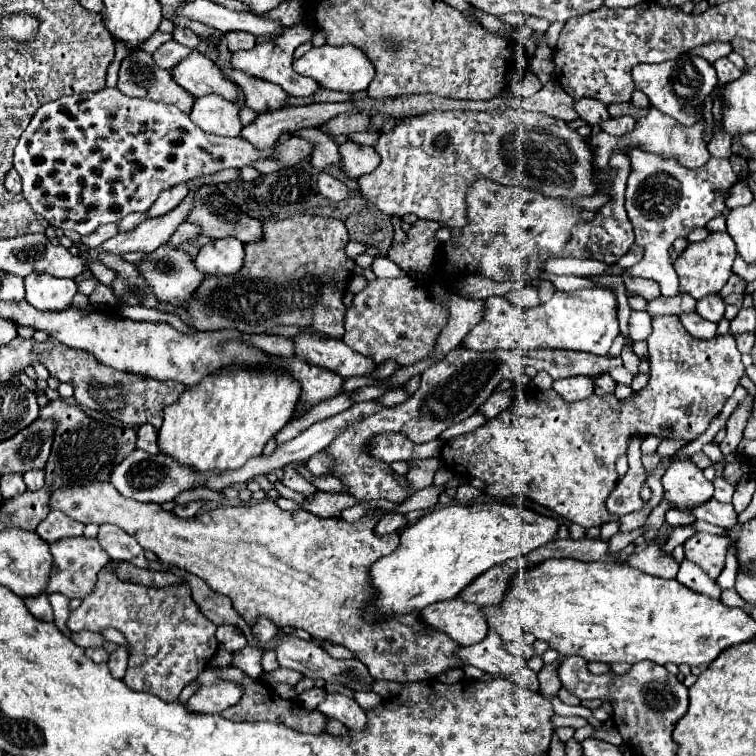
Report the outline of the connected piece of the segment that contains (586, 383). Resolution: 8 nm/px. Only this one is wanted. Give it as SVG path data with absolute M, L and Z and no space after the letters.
M573 376L573 378L555 380L553 382L553 390L557 390L561 394L561 398L565 398L567 402L583 400L583 398L587 398L591 394L591 378Z

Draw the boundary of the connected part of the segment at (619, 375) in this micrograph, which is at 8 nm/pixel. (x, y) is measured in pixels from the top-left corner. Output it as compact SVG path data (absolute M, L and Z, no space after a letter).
M625 366L611 368L608 373L617 384L631 384L631 380L633 380L633 376L629 374L629 370Z

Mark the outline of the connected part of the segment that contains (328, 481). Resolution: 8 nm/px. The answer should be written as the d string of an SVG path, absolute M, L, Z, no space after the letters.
M335 476L317 478L317 480L313 480L313 484L315 484L317 490L323 490L323 492L335 492L335 494L345 494L347 492L343 488L343 482L339 482L339 478L335 478Z

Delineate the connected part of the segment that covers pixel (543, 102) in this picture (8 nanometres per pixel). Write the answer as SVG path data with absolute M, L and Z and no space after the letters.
M547 82L543 84L543 88L537 94L529 98L511 98L507 102L507 107L539 110L547 116L553 116L565 122L573 122L577 118L573 102L575 100L557 82Z

